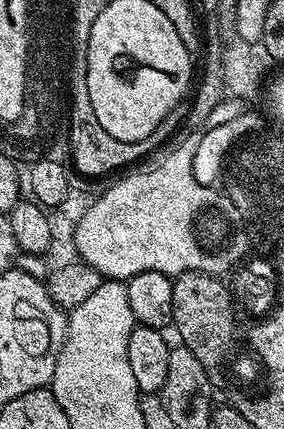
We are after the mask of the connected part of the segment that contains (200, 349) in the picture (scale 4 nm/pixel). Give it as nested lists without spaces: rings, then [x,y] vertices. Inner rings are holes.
[[[181,273],[174,277],[172,286],[172,318],[174,331],[177,330],[178,341],[193,356],[198,357],[199,364],[205,370],[216,372],[221,364],[230,357],[230,350],[237,337],[234,324],[237,319],[235,304],[228,285],[222,283],[216,275],[205,273]]]

